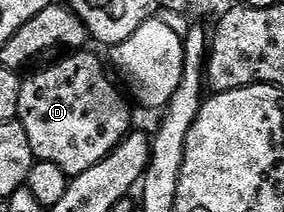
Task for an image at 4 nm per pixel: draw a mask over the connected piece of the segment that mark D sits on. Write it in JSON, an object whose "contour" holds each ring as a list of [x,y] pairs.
{"contour":[[[69,53],[60,61],[29,73],[20,83],[18,120],[22,128],[26,128],[26,136],[30,136],[33,159],[58,164],[58,168],[62,168],[62,172],[70,176],[94,168],[94,164],[98,164],[107,154],[111,154],[133,129],[132,110],[128,107],[129,99],[127,97],[124,99],[119,88],[108,79],[109,67],[107,65],[104,67],[100,63],[98,55],[88,53]]]}

